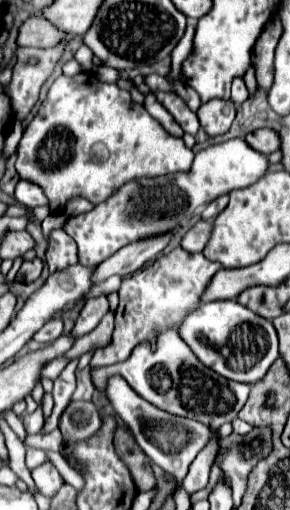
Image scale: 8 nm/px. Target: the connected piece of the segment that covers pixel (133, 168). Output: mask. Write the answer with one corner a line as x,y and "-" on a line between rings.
80,72
76,76
60,76
50,86
46,100
20,140
16,170
20,178
44,188
44,194
52,204
50,210
56,212
64,208
72,196
84,196
90,202
100,204
128,180
142,176
162,176
170,172
188,172
192,158
194,152
184,146
182,138
170,136
160,124
156,124
146,108
132,100
130,92
120,90
116,84
100,82
96,74

